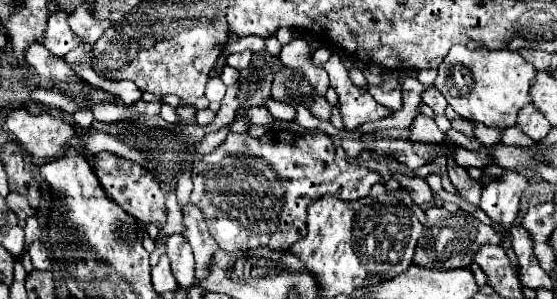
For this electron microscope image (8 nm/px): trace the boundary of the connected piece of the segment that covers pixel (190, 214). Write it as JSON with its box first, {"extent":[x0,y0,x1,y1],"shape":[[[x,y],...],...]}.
{"extent":[181,203,219,281],"shape":[[[193,203],[185,205],[185,209],[183,209],[183,231],[181,231],[181,235],[185,235],[185,239],[193,247],[195,261],[197,261],[195,263],[195,277],[203,281],[209,275],[209,271],[207,271],[207,265],[211,263],[209,259],[213,259],[219,245],[211,237],[207,223],[201,215],[201,209],[193,207]]]}

